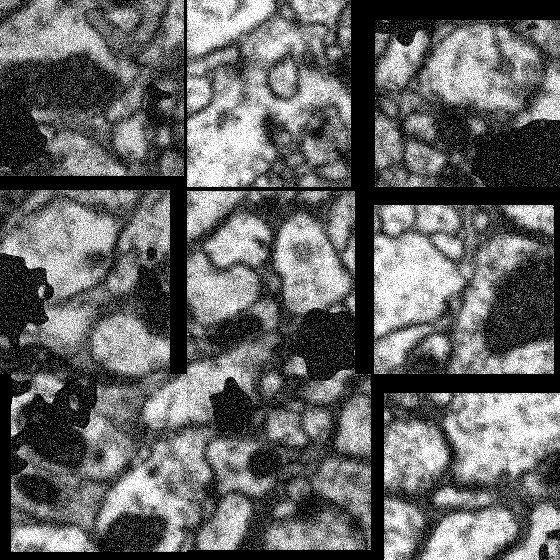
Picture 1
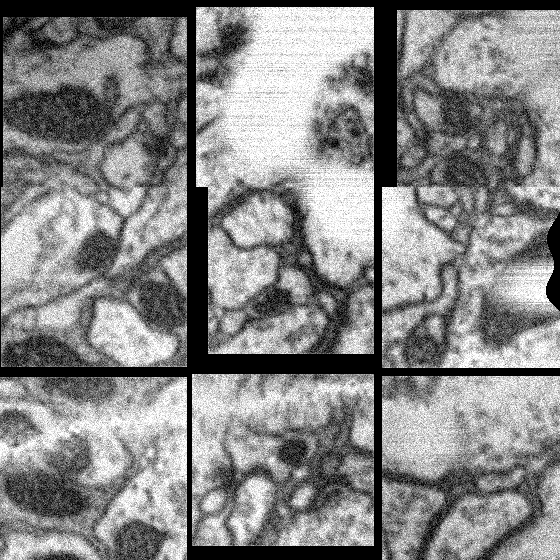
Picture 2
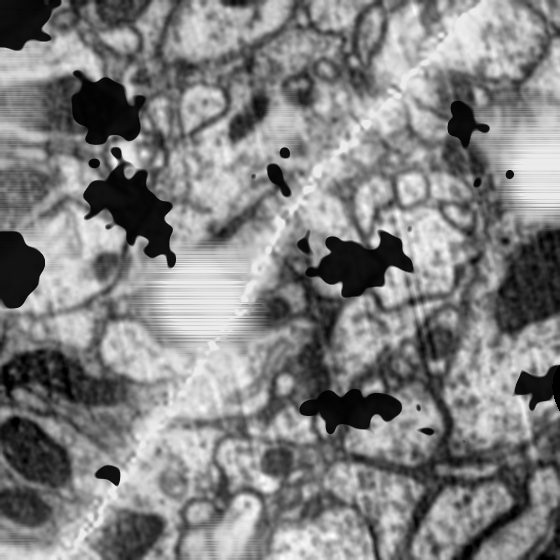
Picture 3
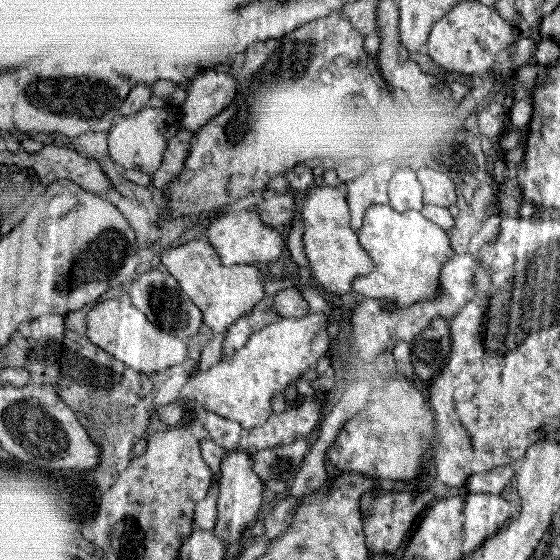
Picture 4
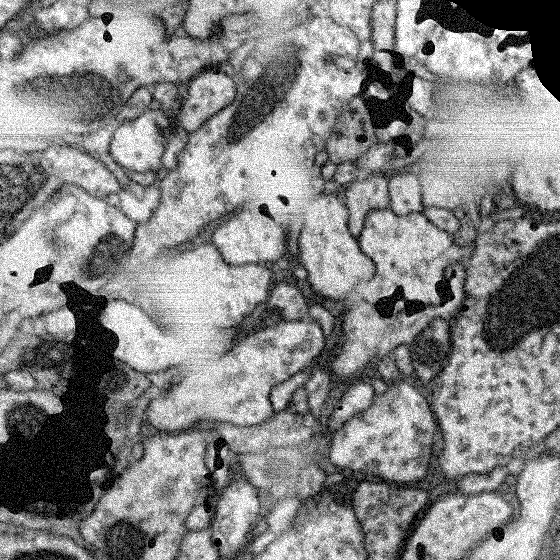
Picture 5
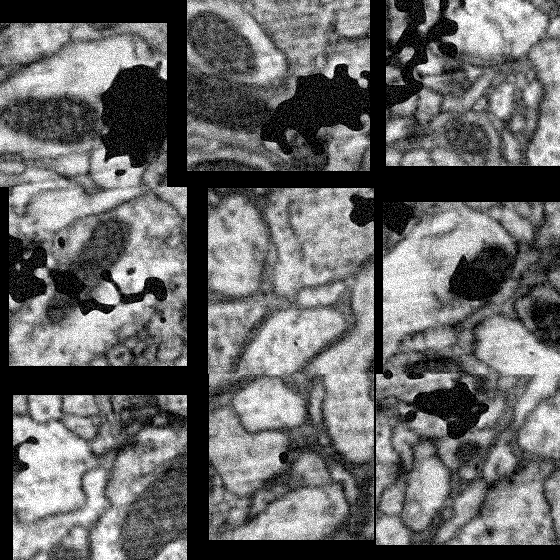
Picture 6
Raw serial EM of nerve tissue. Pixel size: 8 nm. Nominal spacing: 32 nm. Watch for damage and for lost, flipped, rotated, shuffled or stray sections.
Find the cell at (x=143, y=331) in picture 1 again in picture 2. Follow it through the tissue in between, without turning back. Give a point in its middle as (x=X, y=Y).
(x=117, y=331)

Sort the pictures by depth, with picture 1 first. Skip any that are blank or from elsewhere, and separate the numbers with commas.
1, 3, 2, 5, 6, 4

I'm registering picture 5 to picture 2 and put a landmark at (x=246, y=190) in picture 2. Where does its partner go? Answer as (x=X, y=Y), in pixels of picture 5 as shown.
(x=239, y=207)

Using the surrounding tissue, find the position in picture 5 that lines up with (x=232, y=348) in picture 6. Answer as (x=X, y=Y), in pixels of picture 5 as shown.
(x=398, y=534)

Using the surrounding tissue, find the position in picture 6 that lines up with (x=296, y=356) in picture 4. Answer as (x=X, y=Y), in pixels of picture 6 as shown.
(x=318, y=523)

